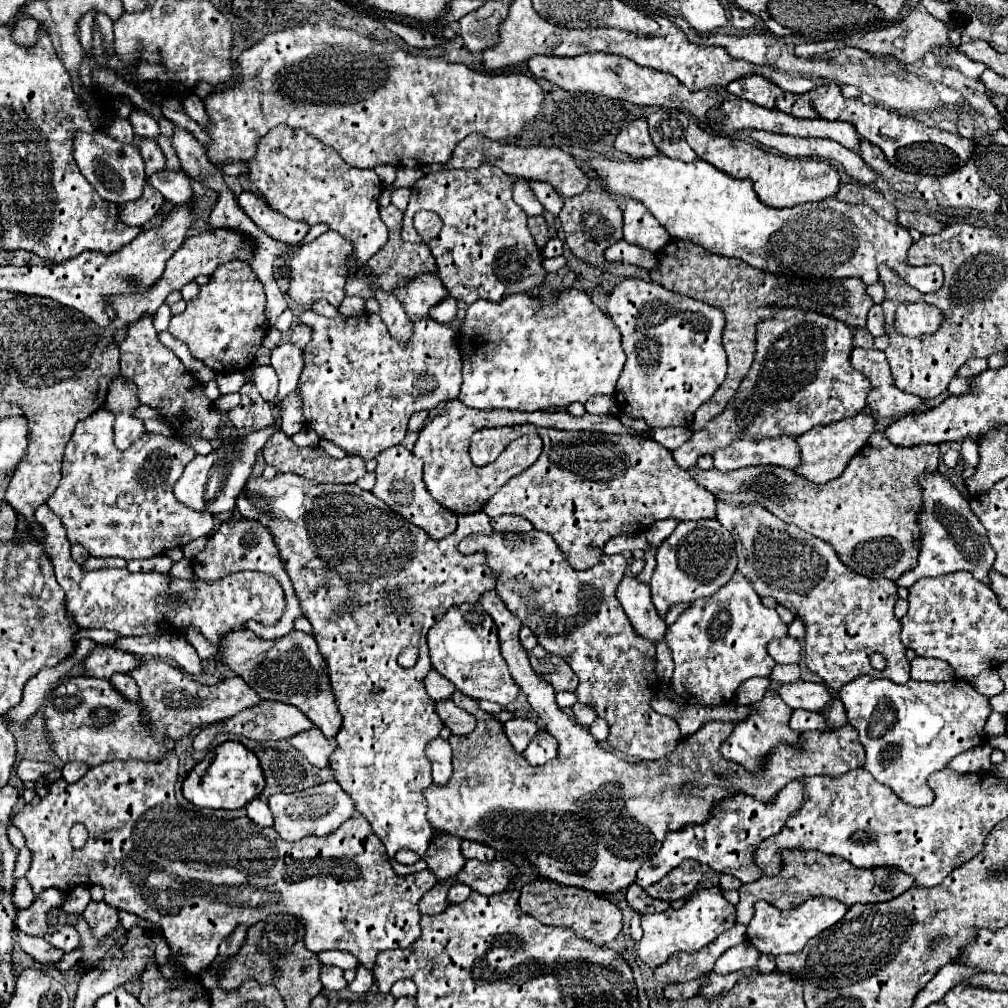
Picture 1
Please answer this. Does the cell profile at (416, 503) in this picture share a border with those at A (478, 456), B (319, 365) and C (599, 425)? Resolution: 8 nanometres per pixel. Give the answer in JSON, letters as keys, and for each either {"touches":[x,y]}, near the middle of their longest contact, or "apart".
{"A":"apart","B":{"touches":[386,448]},"C":{"touches":[427,488]}}

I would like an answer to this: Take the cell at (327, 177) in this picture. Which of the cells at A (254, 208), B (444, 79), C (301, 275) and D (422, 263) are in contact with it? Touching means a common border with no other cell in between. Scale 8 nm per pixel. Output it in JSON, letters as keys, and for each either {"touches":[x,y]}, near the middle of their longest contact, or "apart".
{"A":{"touches":[280,212]},"B":{"touches":[313,136]},"C":{"touches":[345,240]},"D":{"touches":[387,237]}}

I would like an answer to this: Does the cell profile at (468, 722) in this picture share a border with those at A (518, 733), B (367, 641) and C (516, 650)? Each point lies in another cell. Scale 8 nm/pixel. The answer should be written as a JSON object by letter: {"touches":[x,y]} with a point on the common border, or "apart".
{"A":"apart","B":{"touches":[438,714]},"C":{"touches":[472,730]}}

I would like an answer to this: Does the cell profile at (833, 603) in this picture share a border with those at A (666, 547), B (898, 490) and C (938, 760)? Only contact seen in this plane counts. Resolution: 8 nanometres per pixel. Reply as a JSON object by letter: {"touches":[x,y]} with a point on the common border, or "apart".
{"A":{"touches":[732,537]},"B":{"touches":[809,534]},"C":{"touches":[875,677]}}

